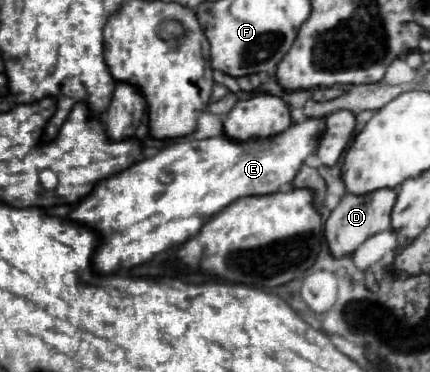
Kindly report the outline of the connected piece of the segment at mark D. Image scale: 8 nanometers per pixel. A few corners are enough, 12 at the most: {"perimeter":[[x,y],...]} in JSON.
{"perimeter":[[396,190],[344,194],[324,222],[330,254],[390,228]]}

